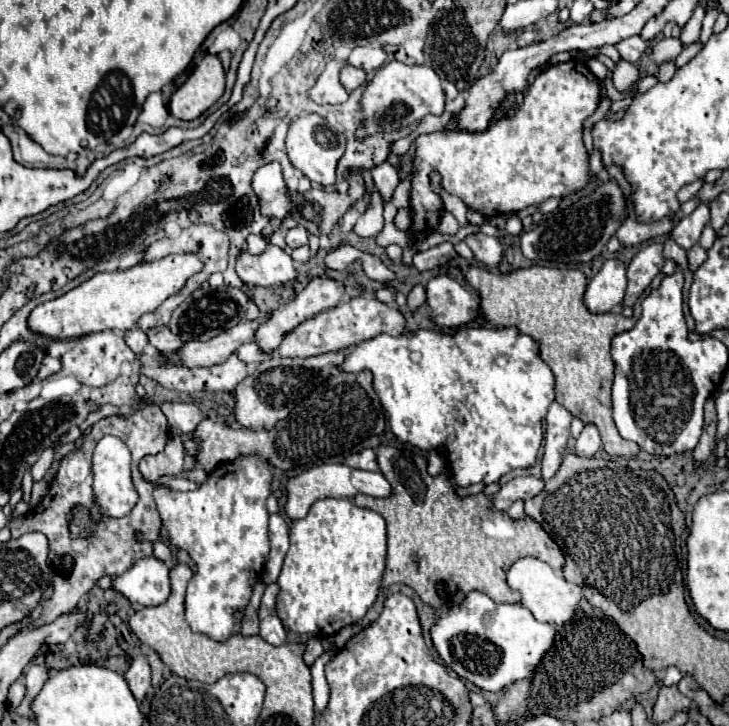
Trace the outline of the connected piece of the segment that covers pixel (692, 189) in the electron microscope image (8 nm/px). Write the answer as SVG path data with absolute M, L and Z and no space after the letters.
M703 179L695 181L694 183L685 185L682 187L679 192L677 193L678 200L689 200L698 193L698 191L704 185Z

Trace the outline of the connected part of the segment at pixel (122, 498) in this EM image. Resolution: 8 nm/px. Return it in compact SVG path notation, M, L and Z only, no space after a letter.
M112 435L102 437L94 449L92 471L94 471L94 503L98 505L98 509L104 515L124 517L138 499L134 485L132 485L131 454L125 443Z

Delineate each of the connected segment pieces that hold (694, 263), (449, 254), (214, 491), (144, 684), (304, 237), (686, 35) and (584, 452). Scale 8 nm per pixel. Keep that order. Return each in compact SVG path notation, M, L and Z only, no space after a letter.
M696 243L696 245L688 251L688 261L690 261L690 269L696 271L696 269L706 261L706 251Z
M446 241L434 249L416 253L414 255L414 267L418 271L428 271L434 267L442 267L442 265L446 265L446 259L456 259L456 257L458 257L458 253L454 251L454 245Z
M238 457L236 461L218 465L210 473L208 481L196 491L154 489L156 507L164 527L168 529L172 545L188 551L198 567L186 589L186 621L190 623L192 631L204 633L214 641L226 641L232 633L240 631L240 611L248 605L252 583L262 575L268 559L270 539L266 499L270 495L270 481L272 473L260 457Z
M138 655L138 657L132 661L132 665L130 665L130 669L126 671L124 677L126 677L126 681L128 681L134 697L136 697L138 701L142 701L144 695L146 695L146 691L148 691L150 685L152 685L152 671L150 671L150 665L148 665L146 657L144 657L144 655Z
M296 227L296 229L290 229L288 233L286 233L286 243L288 243L288 247L292 247L292 249L296 249L296 247L300 247L300 245L306 245L308 243L308 231L304 229L304 227Z
M700 5L700 7L696 7L692 19L686 23L686 27L684 27L682 35L680 35L680 41L682 41L684 47L686 47L686 45L692 45L692 43L698 41L700 27L702 27L702 19L704 19L704 7Z
M586 425L584 431L580 433L580 437L576 439L576 449L574 453L578 453L578 457L594 457L596 451L600 449L600 435L598 429L594 425Z

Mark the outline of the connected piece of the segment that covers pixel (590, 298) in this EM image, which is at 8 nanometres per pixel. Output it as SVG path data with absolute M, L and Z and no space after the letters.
M608 259L600 273L588 283L584 303L590 313L602 315L616 311L626 293L626 265L618 259Z

